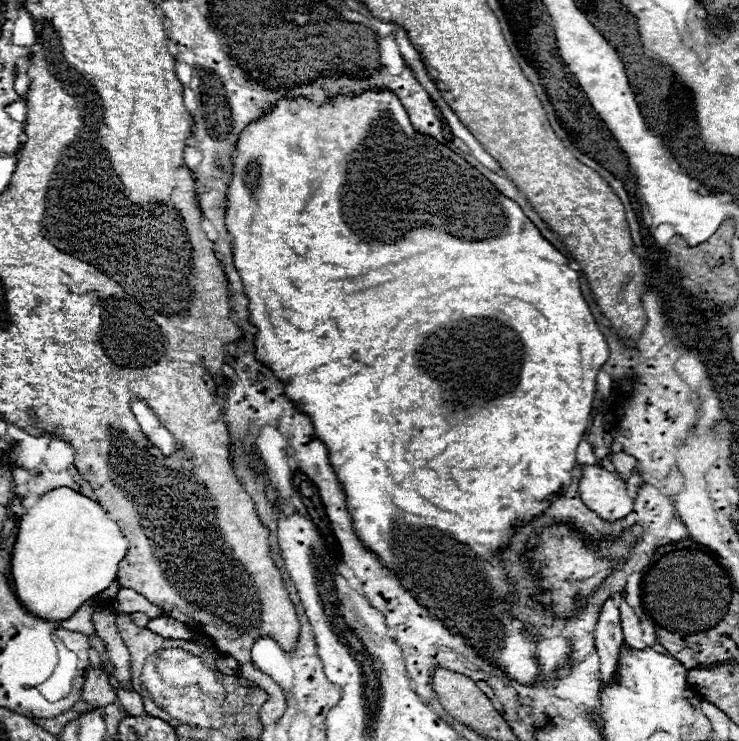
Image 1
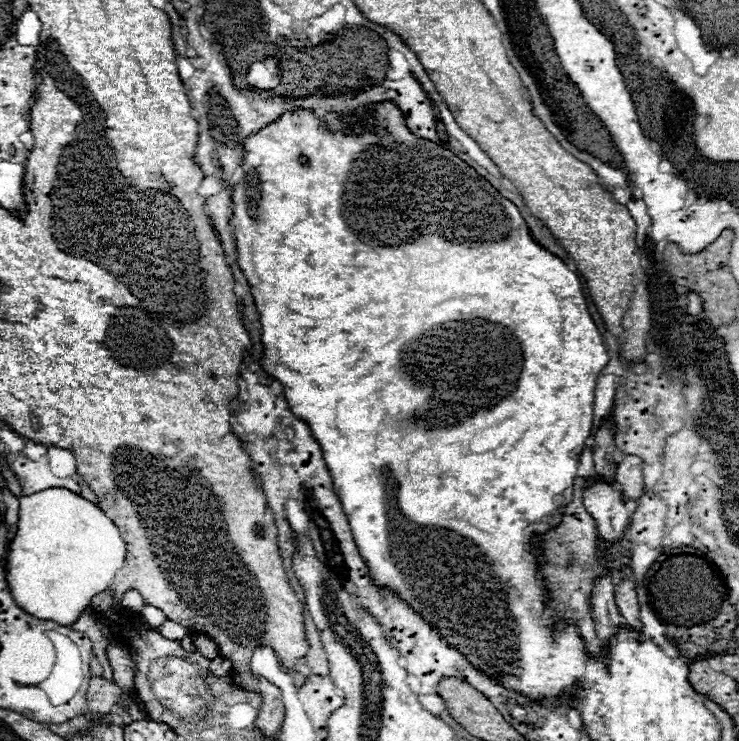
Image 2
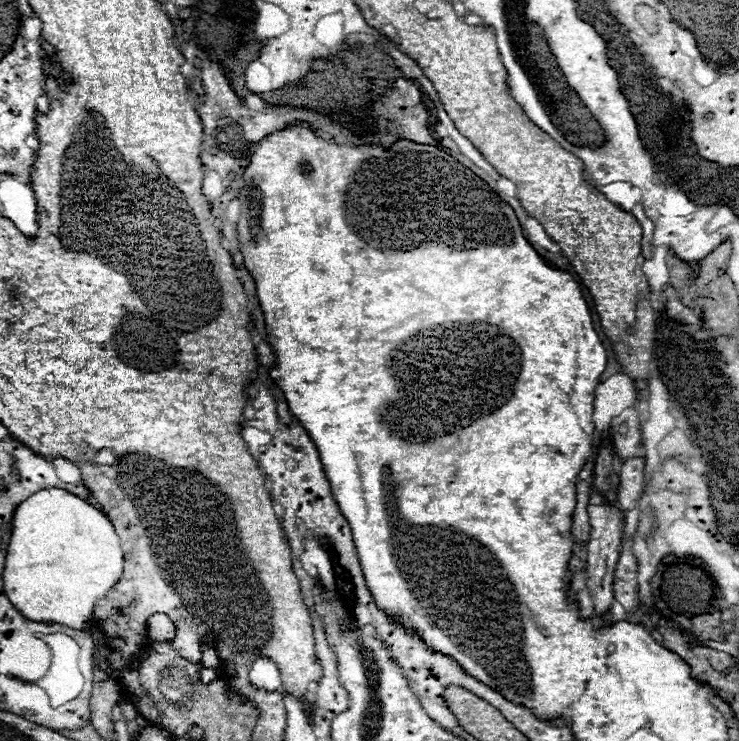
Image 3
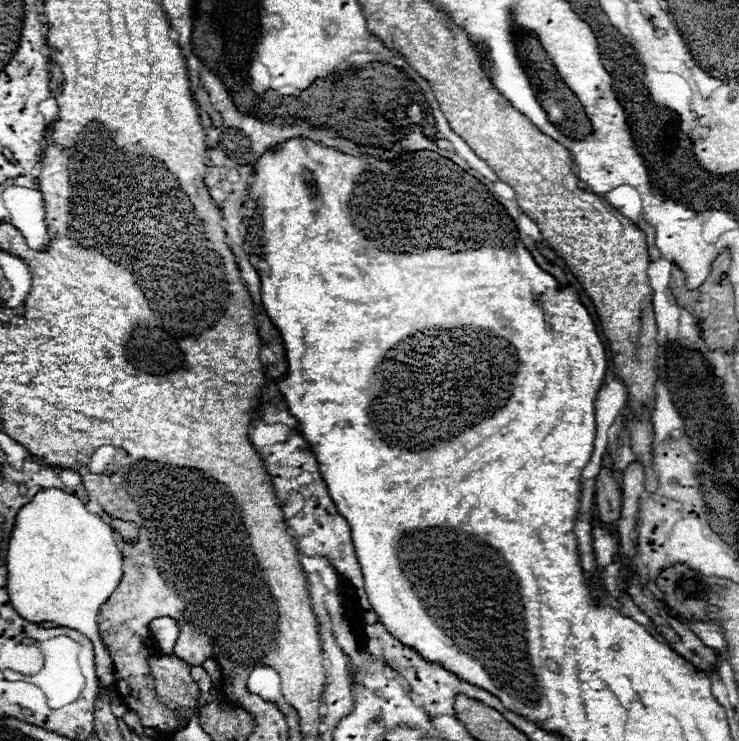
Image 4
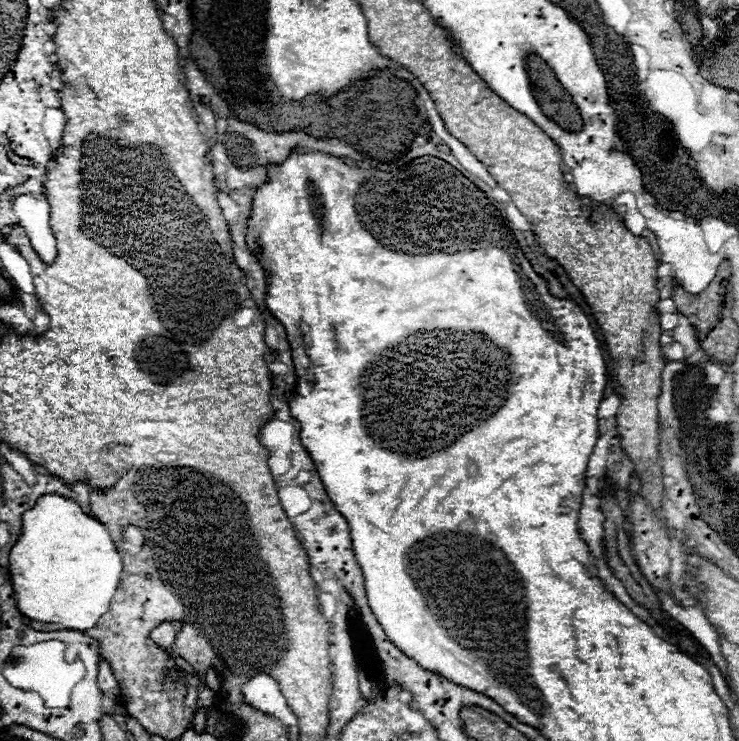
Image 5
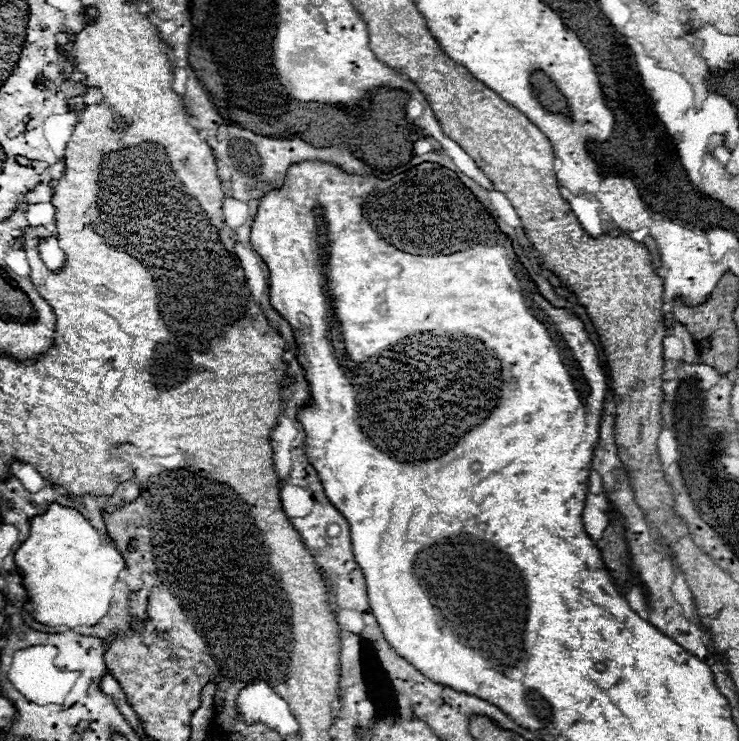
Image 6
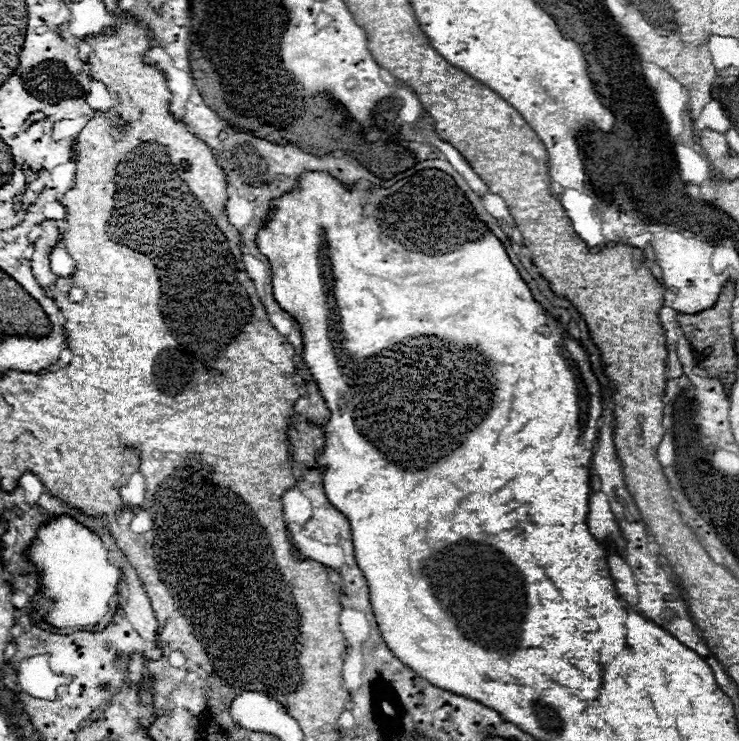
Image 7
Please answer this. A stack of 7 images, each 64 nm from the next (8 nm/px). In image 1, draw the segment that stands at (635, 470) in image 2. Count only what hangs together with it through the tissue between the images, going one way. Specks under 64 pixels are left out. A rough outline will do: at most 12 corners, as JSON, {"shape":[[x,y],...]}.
{"shape":[[614,452],[610,462],[624,480],[632,468],[638,468],[636,458],[624,452]]}

